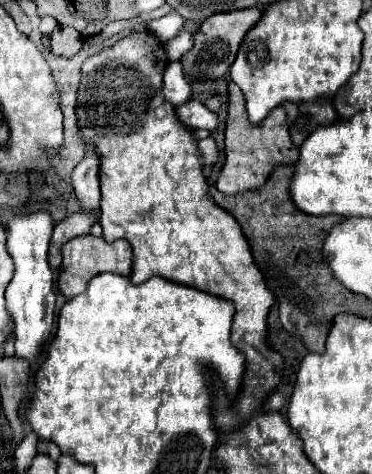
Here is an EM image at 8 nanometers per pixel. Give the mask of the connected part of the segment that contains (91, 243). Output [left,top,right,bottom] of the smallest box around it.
[57,234,133,298]

